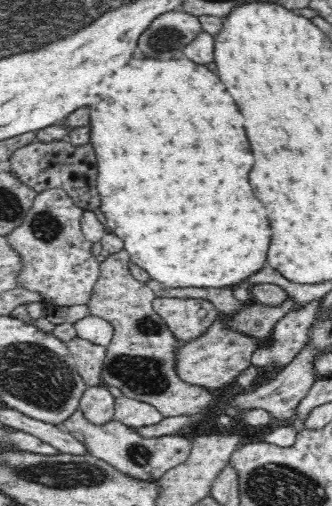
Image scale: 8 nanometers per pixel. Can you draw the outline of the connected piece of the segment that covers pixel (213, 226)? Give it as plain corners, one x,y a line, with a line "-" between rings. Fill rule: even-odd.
176,54
169,60
144,57
131,59
121,70
105,78
105,90
107,100
101,100
99,108
91,112
91,120
88,127
91,128
89,143
93,147
97,159
97,192
100,196
100,209
106,216
106,228
113,232
124,242
124,250
129,254
130,260
137,266
145,269
151,279
155,279
166,287
181,288
225,288
225,286
235,286
249,274
257,272
265,258
267,258
267,248
271,242
271,226
269,226
269,216
265,212
265,206
253,196
251,186
247,182
247,172
253,164
253,156
249,152
249,142
245,136
243,128
243,116
239,114
231,94
225,90
217,74
213,74
207,66
195,64
189,58

